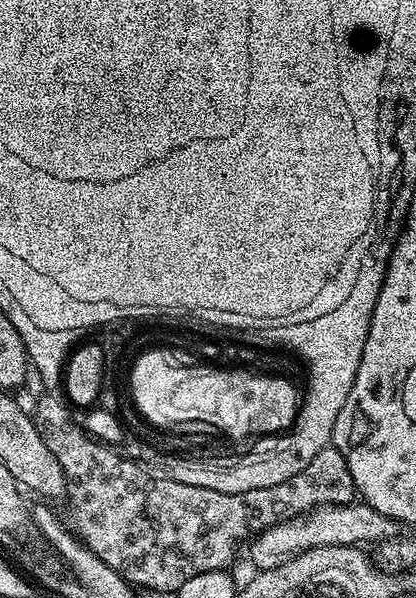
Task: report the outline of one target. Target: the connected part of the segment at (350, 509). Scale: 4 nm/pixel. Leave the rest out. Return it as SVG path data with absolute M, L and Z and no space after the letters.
M355 501L346 505L320 505L312 507L305 514L300 514L289 521L279 522L262 533L255 535L247 547L251 562L255 569L269 570L288 563L304 551L314 547L330 546L367 546L379 544L387 539L397 537L400 524L363 501Z

